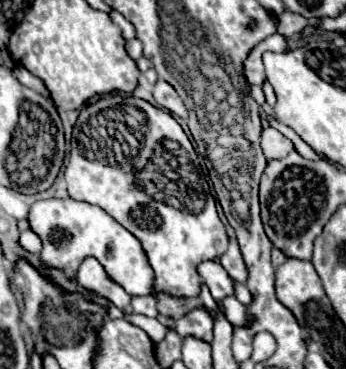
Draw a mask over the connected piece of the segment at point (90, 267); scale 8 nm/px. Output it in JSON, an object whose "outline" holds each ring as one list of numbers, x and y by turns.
{"outline":[[86,259,80,265,76,279,86,291,92,291,92,293,112,301,118,309,122,309,126,313,130,311,130,295,106,275,104,267,96,259]]}

